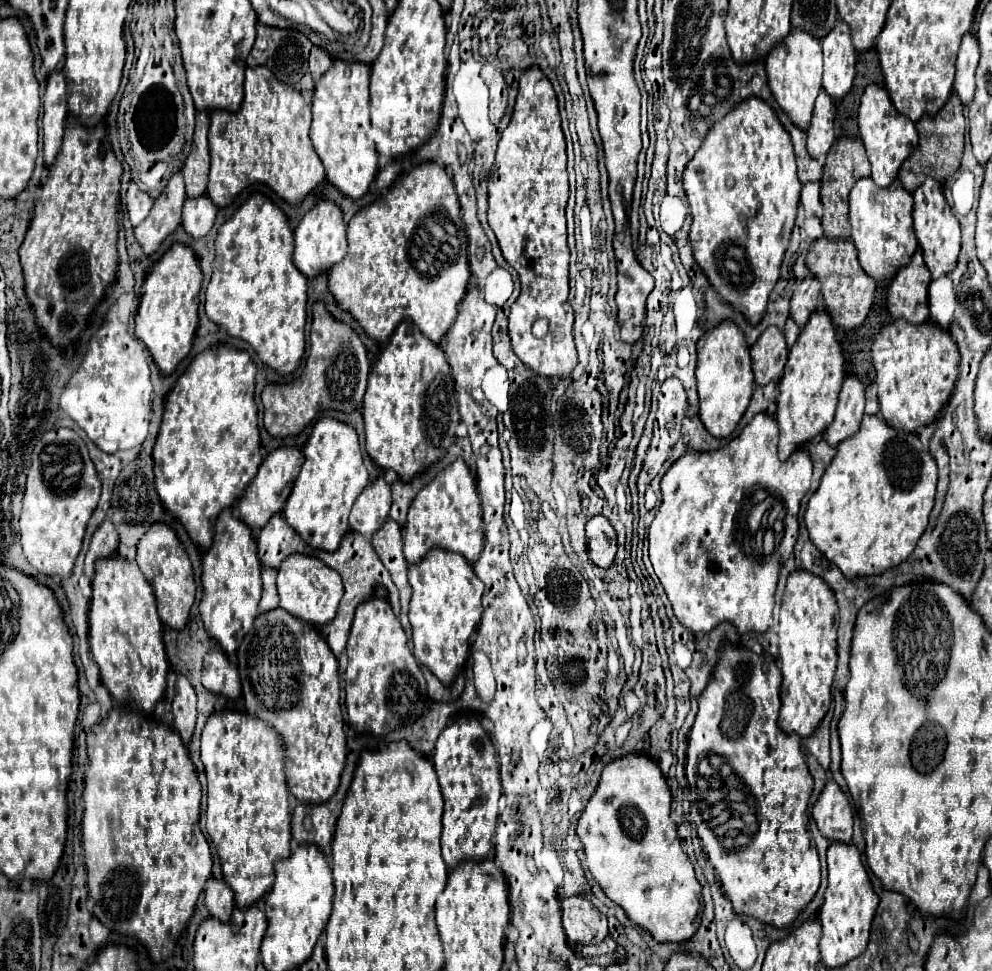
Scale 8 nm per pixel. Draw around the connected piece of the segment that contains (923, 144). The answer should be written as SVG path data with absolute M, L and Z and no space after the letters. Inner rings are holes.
M953 92L945 106L937 114L927 114L917 122L919 130L919 144L913 150L913 154L903 162L899 170L899 180L903 186L913 192L925 178L935 178L939 182L945 182L961 164L963 156L963 134L965 134L965 116L963 116L963 104Z

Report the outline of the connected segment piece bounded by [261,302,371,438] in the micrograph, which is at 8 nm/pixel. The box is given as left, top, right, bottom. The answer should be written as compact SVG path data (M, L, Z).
M315 302L311 312L311 348L303 374L291 384L267 384L261 394L265 408L265 428L271 436L277 438L299 434L319 414L319 410L331 408L353 412L363 406L363 394L371 364L359 334L351 328L351 324L333 318L325 302Z

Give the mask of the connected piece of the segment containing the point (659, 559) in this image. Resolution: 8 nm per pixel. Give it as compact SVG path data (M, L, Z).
M757 414L757 418L753 418L741 430L741 434L737 438L733 438L727 446L723 446L719 450L711 450L709 454L697 454L697 450L687 450L679 460L673 462L673 466L667 470L667 474L661 480L661 504L659 504L657 516L653 518L653 522L649 526L649 558L651 558L651 564L655 568L655 574L661 582L661 586L665 588L665 594L673 606L677 620L691 632L707 634L723 620L733 622L739 632L767 632L773 622L775 586L777 586L779 568L789 558L793 544L797 540L797 530L799 530L797 514L799 514L801 500L807 494L809 484L811 484L811 458L809 458L809 454L805 450L795 450L789 460L781 462L777 456L777 440L779 440L777 420L769 414Z

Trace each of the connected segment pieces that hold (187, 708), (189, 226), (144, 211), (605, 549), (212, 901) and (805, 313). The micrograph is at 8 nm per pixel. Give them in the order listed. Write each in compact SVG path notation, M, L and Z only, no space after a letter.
M181 674L177 676L175 686L177 686L177 692L175 692L175 700L173 700L173 728L181 734L183 742L187 744L193 734L193 728L195 728L197 696L195 696L191 682L187 678L181 678Z
M197 196L197 198L187 198L183 206L183 228L187 234L193 238L203 238L213 222L215 222L217 206L209 200L209 196Z
M131 180L129 190L127 190L127 210L131 216L131 224L137 226L141 220L145 220L151 206L153 206L153 198L149 194L141 192L139 186Z
M595 516L587 522L587 548L589 558L599 568L611 568L617 554L617 536L607 518Z
M211 878L207 882L207 888L205 888L205 904L215 918L219 918L223 922L229 922L231 920L231 910L235 906L233 890L229 888L229 884L225 880Z
M807 276L797 290L793 292L791 298L791 318L803 326L811 312L821 310L823 308L823 300L821 300L821 282L817 282L815 276Z

